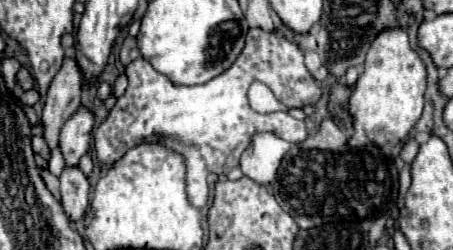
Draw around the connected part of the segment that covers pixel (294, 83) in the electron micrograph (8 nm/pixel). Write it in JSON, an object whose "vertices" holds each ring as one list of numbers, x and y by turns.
{"vertices":[[258,27,248,31,246,45,234,65,204,85,176,85,142,57,126,67,126,75,128,85,132,87,128,87,126,93,118,97,106,121,94,135,96,153,104,167,118,161,124,155,124,147,128,149,138,145,140,139,162,135,202,147,216,173,228,173,238,165,240,153,248,147,250,137,258,131,270,131,290,143,302,143,308,137,304,121,296,121,294,117,280,111,262,115,248,105,248,87,254,81,268,85,270,91,276,93,276,99,286,107,316,105,316,101,322,97,322,87,304,65,304,51,286,37,280,37,274,31,262,31]]}

